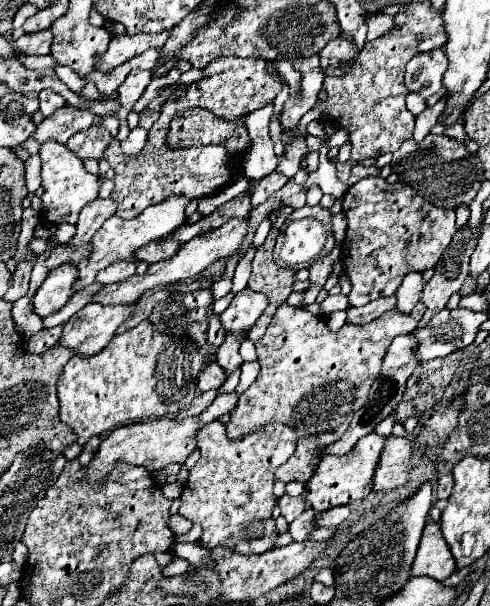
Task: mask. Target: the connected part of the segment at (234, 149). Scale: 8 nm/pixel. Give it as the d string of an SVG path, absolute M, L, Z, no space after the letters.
M190 108L172 118L168 134L166 134L166 144L172 150L186 150L186 148L194 148L194 146L216 144L216 146L224 146L230 158L238 158L240 162L244 162L250 154L250 134L244 126L244 120L246 120L246 116L242 116L238 120L226 120L226 118L214 116L206 108Z

